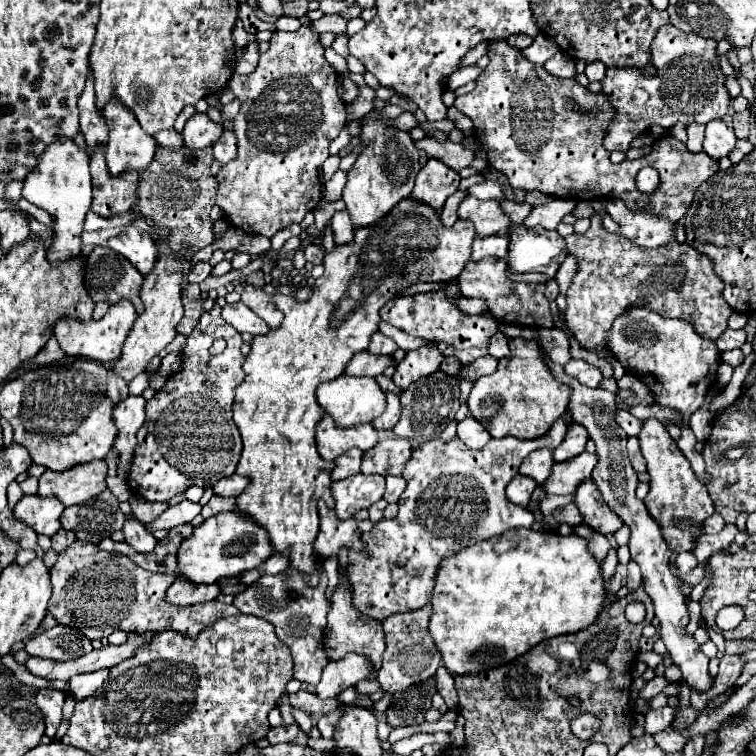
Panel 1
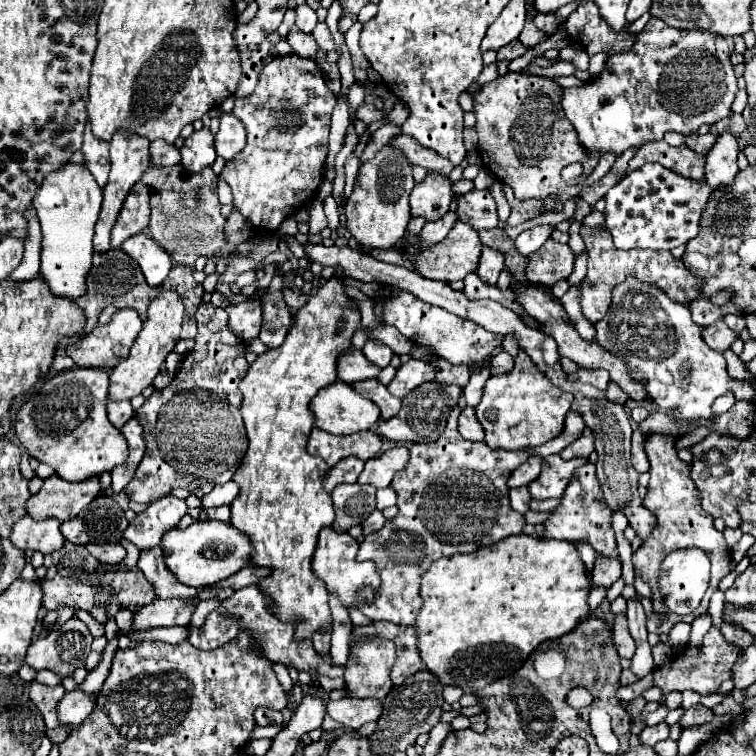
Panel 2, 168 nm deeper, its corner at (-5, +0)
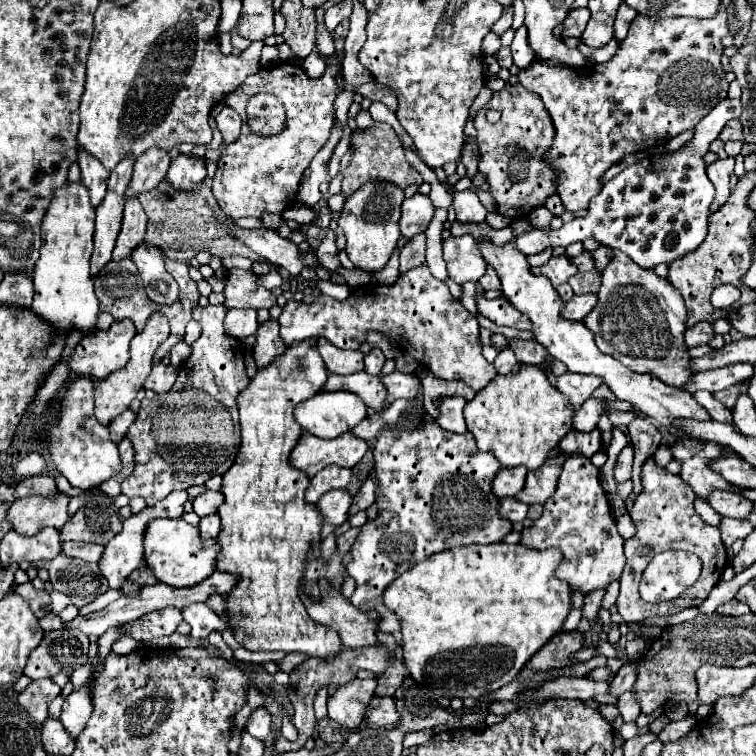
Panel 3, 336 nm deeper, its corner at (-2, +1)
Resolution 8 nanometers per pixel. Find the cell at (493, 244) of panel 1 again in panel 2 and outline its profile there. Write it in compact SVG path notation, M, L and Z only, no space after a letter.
M484 247L482 257L480 257L480 265L476 269L478 277L482 277L482 281L494 285L498 279L498 273L502 269L504 269L504 253L496 251L492 247Z

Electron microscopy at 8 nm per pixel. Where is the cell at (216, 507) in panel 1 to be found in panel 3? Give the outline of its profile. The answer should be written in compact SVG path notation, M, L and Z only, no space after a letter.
M217 514L205 516L205 518L201 518L201 522L199 522L199 530L201 530L201 536L203 536L203 540L217 538L217 534L219 534L219 528L221 528L221 520L219 520L219 516L217 516Z

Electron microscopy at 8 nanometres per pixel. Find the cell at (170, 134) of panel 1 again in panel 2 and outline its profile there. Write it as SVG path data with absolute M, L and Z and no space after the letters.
M152 141L150 143L150 155L152 155L152 163L154 165L176 165L180 163L180 149L174 143L168 141Z

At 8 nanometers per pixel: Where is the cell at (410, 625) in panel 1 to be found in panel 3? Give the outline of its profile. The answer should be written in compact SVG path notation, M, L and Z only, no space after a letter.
M379 644L379 646L369 646L369 648L359 648L359 650L343 648L343 652L341 652L337 658L329 660L329 662L327 662L327 660L319 660L319 658L307 658L305 662L297 664L297 666L291 670L291 674L289 674L291 678L289 678L289 684L287 684L287 698L291 700L291 704L293 704L293 708L295 708L295 714L291 716L291 722L293 722L293 726L297 728L299 736L297 736L295 742L289 742L289 740L283 738L283 736L277 738L277 742L273 744L273 752L281 754L281 752L293 752L293 750L303 748L305 740L315 732L317 720L315 720L315 714L313 714L313 700L315 700L315 696L317 696L317 692L319 692L321 688L333 688L333 686L335 686L335 688L341 688L341 684L353 680L359 670L371 670L371 672L375 672L375 674L381 674L383 670L387 670L389 664L391 664L391 662L389 662L389 658L387 658L387 652L385 652L383 644Z

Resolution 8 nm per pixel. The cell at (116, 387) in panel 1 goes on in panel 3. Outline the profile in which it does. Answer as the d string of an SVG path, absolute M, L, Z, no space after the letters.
M125 410L121 416L117 416L117 418L109 424L111 440L113 440L115 444L119 444L119 442L125 438L127 428L129 428L133 422L135 422L135 412L131 412L131 410Z

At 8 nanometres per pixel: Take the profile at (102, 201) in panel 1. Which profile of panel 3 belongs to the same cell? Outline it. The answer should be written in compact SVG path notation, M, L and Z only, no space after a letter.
M129 198L125 202L125 212L123 212L123 226L113 250L113 260L123 260L127 256L131 256L133 248L143 244L143 236L145 236L145 224L147 224L147 216L139 204L137 198Z

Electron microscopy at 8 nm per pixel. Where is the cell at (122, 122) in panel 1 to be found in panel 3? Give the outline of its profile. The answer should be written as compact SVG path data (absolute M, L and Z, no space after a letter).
M123 158L121 164L117 164L117 168L109 176L107 196L105 196L103 204L97 208L95 250L91 256L91 276L99 276L99 272L105 268L105 264L111 260L111 252L115 248L115 240L121 230L125 188L131 182L133 162L135 160L131 160L131 158Z

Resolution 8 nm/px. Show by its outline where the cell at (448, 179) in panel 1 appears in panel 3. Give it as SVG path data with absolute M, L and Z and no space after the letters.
M415 194L413 198L407 198L401 204L401 234L405 238L413 238L419 232L425 232L429 222L433 218L433 206L429 196L423 194Z

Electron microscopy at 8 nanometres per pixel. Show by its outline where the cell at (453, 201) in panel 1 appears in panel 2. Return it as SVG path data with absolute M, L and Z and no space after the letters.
M448 211L448 213L442 215L438 221L430 221L430 223L426 223L424 229L420 231L420 235L422 235L422 243L420 243L420 247L424 249L424 247L428 247L428 245L434 245L434 243L438 243L438 241L444 241L444 239L448 237L448 233L450 233L450 229L454 227L456 221L458 221L456 213Z

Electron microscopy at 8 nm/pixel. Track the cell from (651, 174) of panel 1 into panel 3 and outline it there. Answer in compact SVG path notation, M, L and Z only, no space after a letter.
M719 100L719 104L695 126L695 134L675 152L661 152L637 160L611 178L591 200L585 218L573 218L559 230L533 230L519 236L517 248L523 254L539 254L547 248L569 246L595 238L597 242L625 252L641 268L653 270L657 264L671 264L693 252L707 236L709 206L715 188L705 174L703 156L709 144L721 134L725 122L741 118L741 100Z

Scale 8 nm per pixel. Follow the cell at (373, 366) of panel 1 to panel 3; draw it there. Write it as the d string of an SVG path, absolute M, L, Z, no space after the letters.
M317 340L317 350L329 372L335 374L355 374L363 370L363 352L361 350L341 350L327 340Z

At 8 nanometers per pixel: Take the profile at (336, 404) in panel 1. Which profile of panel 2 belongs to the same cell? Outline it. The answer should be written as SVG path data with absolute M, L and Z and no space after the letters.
M336 381L328 387L322 387L318 391L318 395L312 399L310 409L316 415L316 427L320 427L328 433L334 433L334 435L350 435L350 433L374 429L376 423L380 421L378 405L374 405L374 401L362 397L360 393L354 393L352 383L344 383L344 381Z

